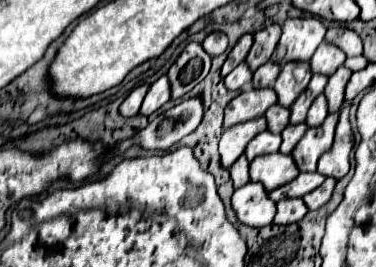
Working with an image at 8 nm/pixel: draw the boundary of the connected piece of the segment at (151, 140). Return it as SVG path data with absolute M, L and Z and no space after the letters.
M201 98L185 100L159 114L145 130L137 134L137 144L147 150L169 150L183 136L191 134L203 120L203 102Z

